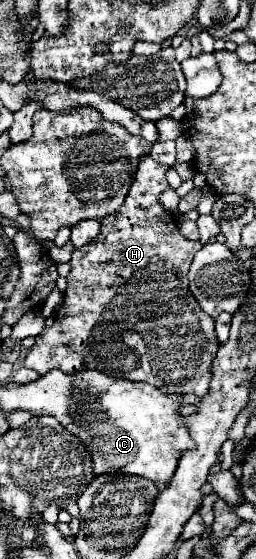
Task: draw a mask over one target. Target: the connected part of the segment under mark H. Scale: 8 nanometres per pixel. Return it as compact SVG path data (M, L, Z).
M141 155L125 203L119 211L101 221L101 231L95 241L73 251L63 303L53 313L53 325L35 337L35 345L23 361L27 369L35 369L39 375L51 369L61 369L65 373L99 369L111 377L151 383L165 393L205 395L219 341L215 337L213 319L199 307L187 285L187 269L201 249L201 243L181 237L177 219L159 203L159 195L169 187L167 169L167 165L155 161L151 155Z

